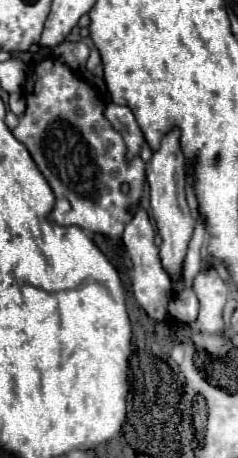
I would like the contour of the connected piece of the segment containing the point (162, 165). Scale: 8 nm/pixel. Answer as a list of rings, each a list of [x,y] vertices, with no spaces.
[[[173,128],[163,138],[161,148],[147,162],[147,182],[149,182],[149,188],[151,188],[153,220],[155,220],[159,236],[163,238],[163,242],[159,246],[161,264],[167,270],[169,278],[175,280],[183,274],[187,246],[189,246],[189,240],[191,240],[193,228],[195,228],[195,220],[189,212],[187,198],[185,198],[185,156],[179,148],[179,130],[177,128]]]

